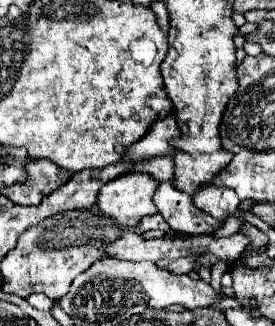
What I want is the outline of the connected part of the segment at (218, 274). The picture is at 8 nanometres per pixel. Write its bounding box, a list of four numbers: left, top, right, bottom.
[211,260,229,292]

